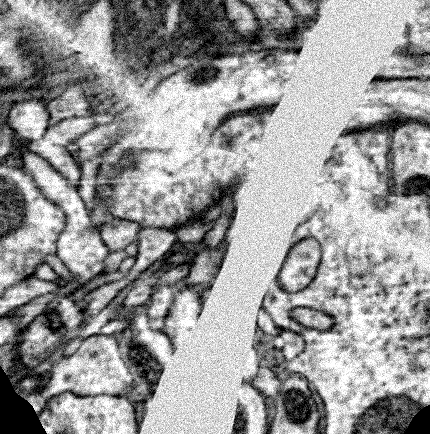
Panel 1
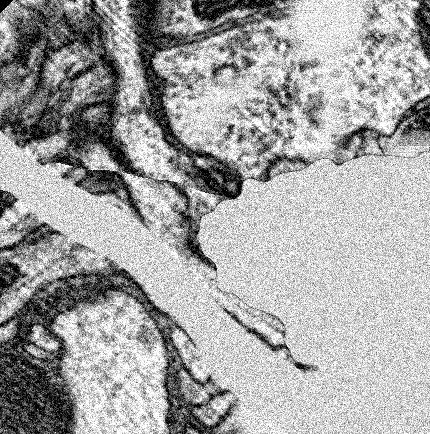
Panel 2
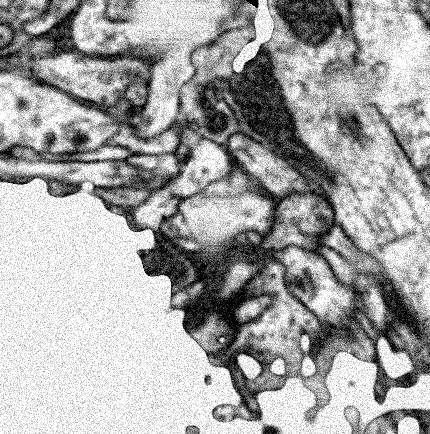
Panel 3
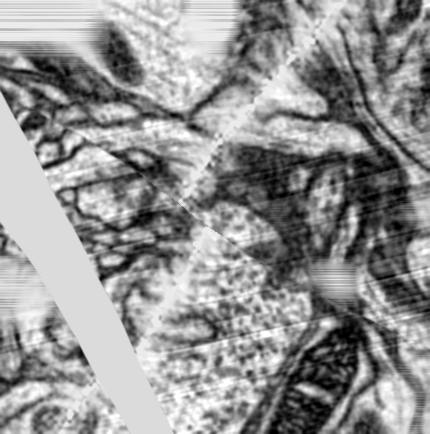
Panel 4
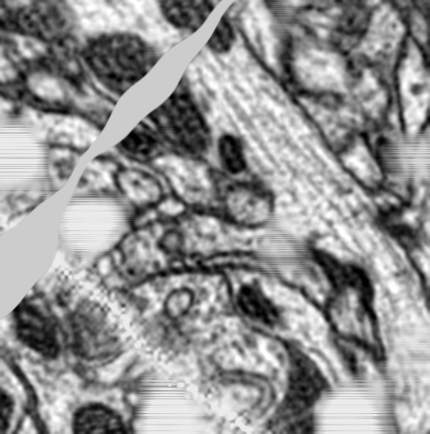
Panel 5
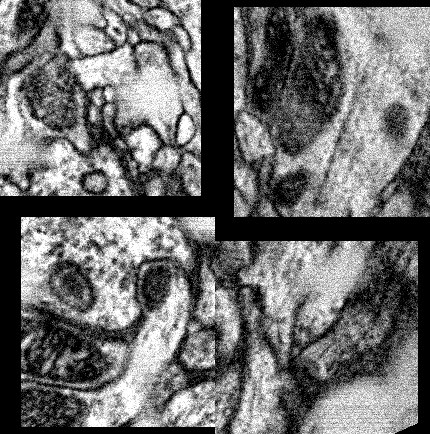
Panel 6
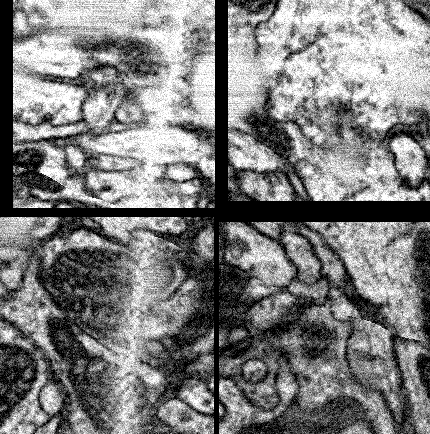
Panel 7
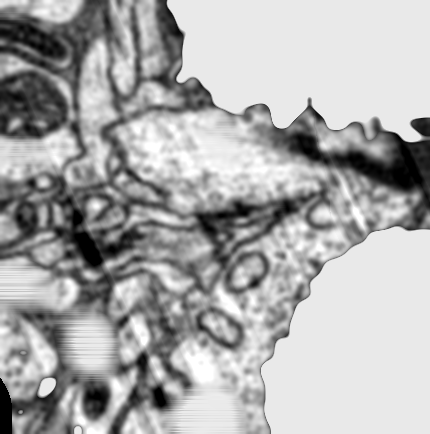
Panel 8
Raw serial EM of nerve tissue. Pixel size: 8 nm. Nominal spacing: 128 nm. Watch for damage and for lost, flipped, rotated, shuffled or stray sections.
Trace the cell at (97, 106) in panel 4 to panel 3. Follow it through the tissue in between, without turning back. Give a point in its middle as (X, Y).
(268, 170)

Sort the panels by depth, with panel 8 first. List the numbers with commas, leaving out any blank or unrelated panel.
8, 1, 2, 4, 6, 5, 3, 7

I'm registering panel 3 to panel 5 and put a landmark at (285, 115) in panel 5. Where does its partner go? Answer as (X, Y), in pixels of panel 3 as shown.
(362, 107)

